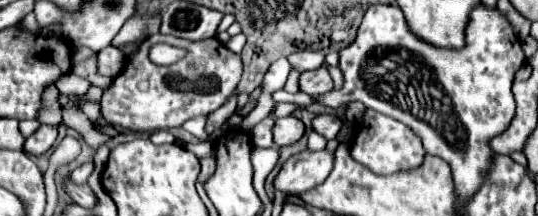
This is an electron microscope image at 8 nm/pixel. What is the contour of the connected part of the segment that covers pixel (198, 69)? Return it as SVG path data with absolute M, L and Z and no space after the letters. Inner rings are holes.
M155 34L141 42L141 46L127 56L121 74L115 76L111 86L103 92L101 114L107 124L121 126L133 132L177 128L189 118L207 116L213 110L217 110L233 94L235 86L239 84L241 72L241 58L217 38L185 42L183 38ZM157 42L183 46L189 50L189 54L171 66L157 66L149 60L149 48Z

